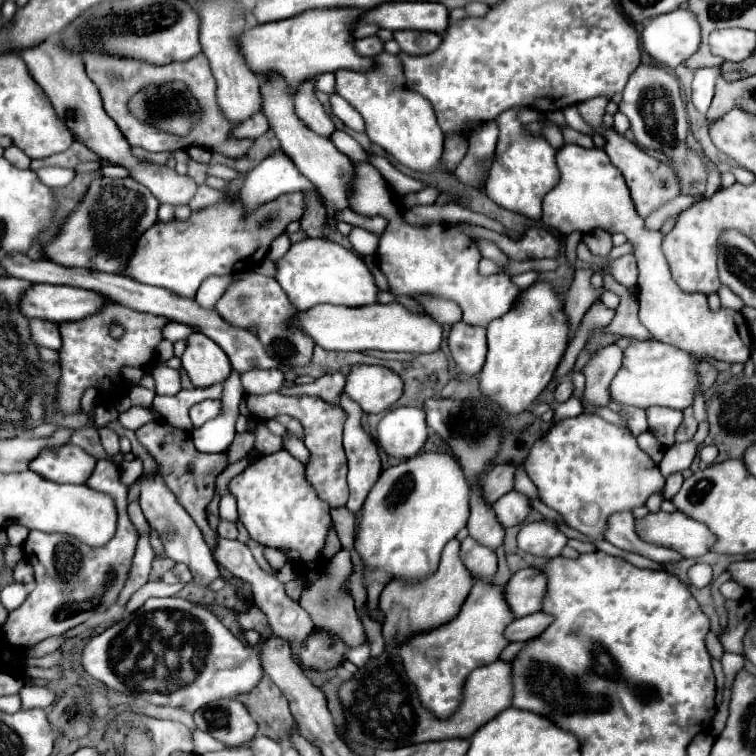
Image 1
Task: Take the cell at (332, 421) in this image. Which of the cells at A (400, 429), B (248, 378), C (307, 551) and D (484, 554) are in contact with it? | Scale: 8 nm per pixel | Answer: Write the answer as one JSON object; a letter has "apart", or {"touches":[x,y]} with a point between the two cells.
{"A":"apart","B":{"touches":[265,394]},"C":{"touches":[313,488]},"D":"apart"}

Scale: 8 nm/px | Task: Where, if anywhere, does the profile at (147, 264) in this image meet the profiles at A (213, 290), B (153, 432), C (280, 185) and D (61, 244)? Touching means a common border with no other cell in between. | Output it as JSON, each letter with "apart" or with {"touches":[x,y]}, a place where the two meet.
{"A":{"touches":[207,278]},"B":"apart","C":{"touches":[263,204]},"D":{"touches":[134,244]}}

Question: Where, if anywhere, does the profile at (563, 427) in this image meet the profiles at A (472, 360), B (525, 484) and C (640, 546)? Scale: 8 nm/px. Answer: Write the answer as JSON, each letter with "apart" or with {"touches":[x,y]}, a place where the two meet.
{"A":"apart","B":{"touches":[531,481]},"C":{"touches":[609,519]}}

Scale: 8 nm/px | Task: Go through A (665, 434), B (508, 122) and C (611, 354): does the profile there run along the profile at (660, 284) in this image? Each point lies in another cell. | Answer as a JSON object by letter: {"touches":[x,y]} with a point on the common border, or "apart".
{"A":"apart","B":{"touches":[553,187]},"C":"apart"}

